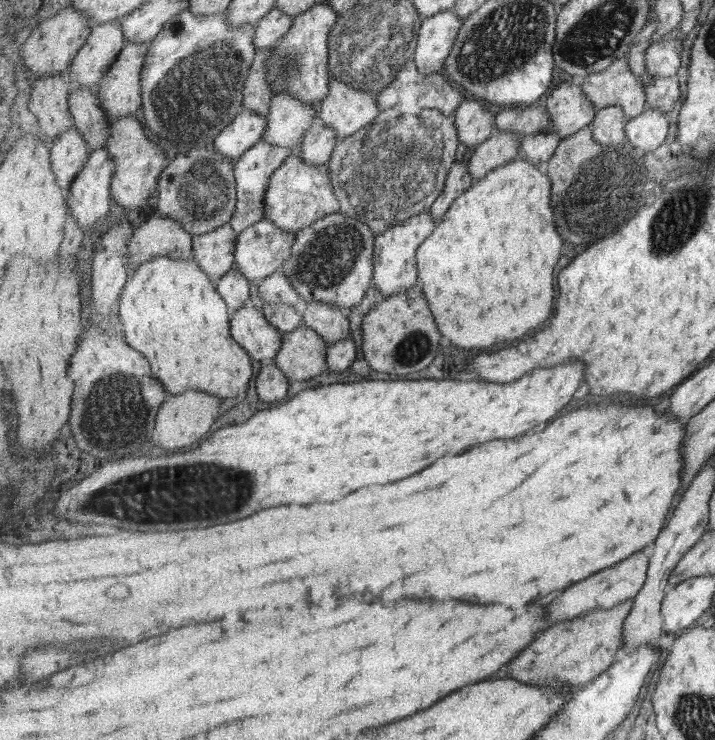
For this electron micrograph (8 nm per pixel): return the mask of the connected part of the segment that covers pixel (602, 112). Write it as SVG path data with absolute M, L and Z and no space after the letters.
M612 105L597 110L597 118L592 123L593 139L599 144L623 144L628 142L625 127L628 120L624 109Z

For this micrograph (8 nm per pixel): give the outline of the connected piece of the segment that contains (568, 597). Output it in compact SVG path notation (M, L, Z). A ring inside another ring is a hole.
M639 551L628 559L589 576L587 580L582 580L575 586L571 586L561 598L557 598L549 604L549 614L551 614L551 618L548 620L549 626L559 624L565 620L580 618L595 609L609 609L635 599L645 587L649 564L649 556Z

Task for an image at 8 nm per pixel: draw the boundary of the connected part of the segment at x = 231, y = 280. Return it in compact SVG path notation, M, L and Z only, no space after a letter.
M235 266L217 282L217 290L224 297L232 313L249 303L251 281Z

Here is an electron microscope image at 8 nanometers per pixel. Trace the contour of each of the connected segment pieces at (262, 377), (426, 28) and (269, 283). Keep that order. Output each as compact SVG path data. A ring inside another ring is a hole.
M276 363L261 368L255 382L259 400L283 400L289 394L289 381L288 376Z
M454 9L423 19L416 53L412 60L421 72L439 72L456 46L464 19Z
M283 270L274 272L263 279L258 285L258 296L263 303L284 303L293 305L303 299L297 292L297 288L291 284L291 280L285 276Z

